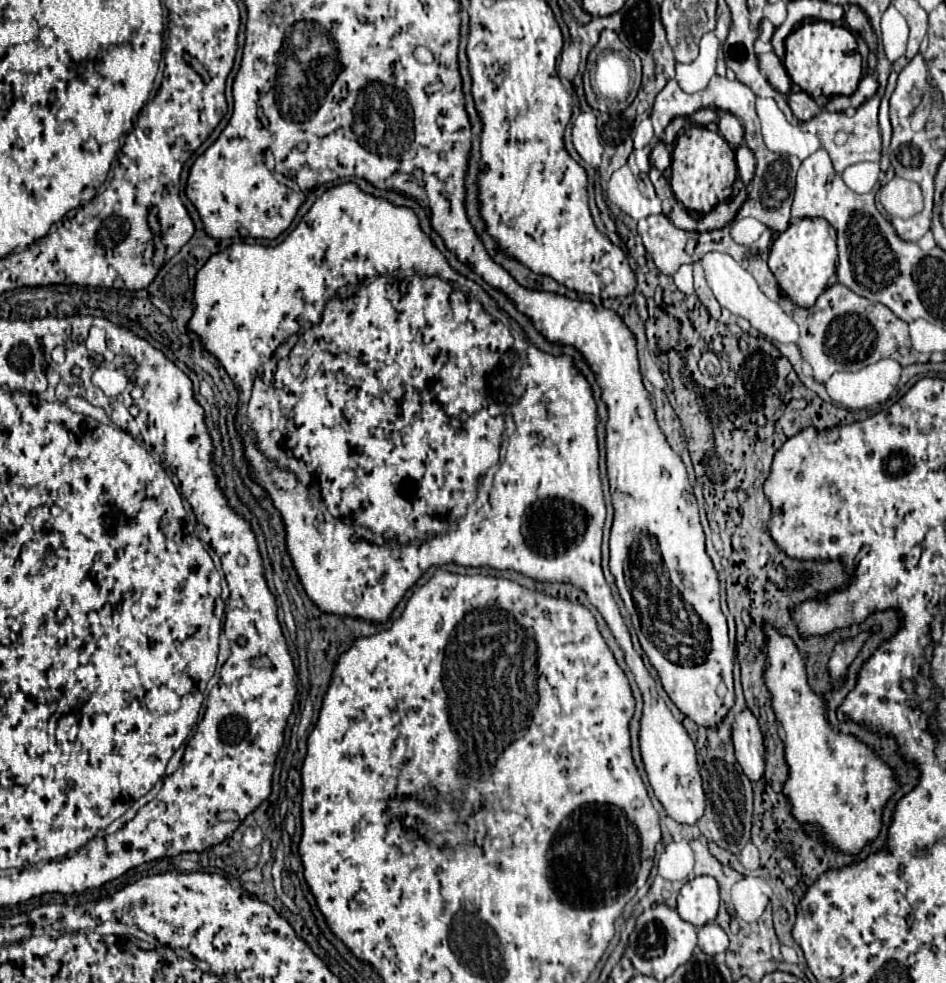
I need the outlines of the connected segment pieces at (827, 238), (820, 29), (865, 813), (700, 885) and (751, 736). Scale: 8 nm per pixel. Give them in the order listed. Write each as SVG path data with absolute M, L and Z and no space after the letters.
M801 218L781 232L769 252L769 268L777 278L781 290L799 306L809 308L815 304L819 294L829 286L829 276L835 274L837 264L837 242L835 232L823 218Z
M825 20L805 22L785 40L785 70L791 80L813 98L853 94L861 80L861 62L855 36L845 26L835 26Z
M765 626L765 634L769 638L765 684L773 694L773 710L789 736L787 764L791 772L783 792L791 800L793 816L803 824L819 824L823 828L821 838L841 848L841 852L857 854L879 834L883 804L897 790L893 772L867 744L831 730L821 698L809 690L805 666L795 642L779 636L773 626Z
M695 876L679 892L677 912L683 920L703 926L713 922L719 908L719 886L713 876Z
M749 708L741 710L735 716L733 746L735 746L735 758L739 760L747 778L753 782L759 780L765 772L765 760L763 760L765 748L763 748L763 736L759 730L759 722Z

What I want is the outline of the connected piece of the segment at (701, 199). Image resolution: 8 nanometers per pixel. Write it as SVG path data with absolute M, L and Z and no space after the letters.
M693 124L691 128L685 128L677 136L675 150L671 156L671 188L675 198L685 208L697 214L707 214L711 208L715 208L719 202L731 196L735 178L737 178L735 154L721 134L711 132L705 126Z

